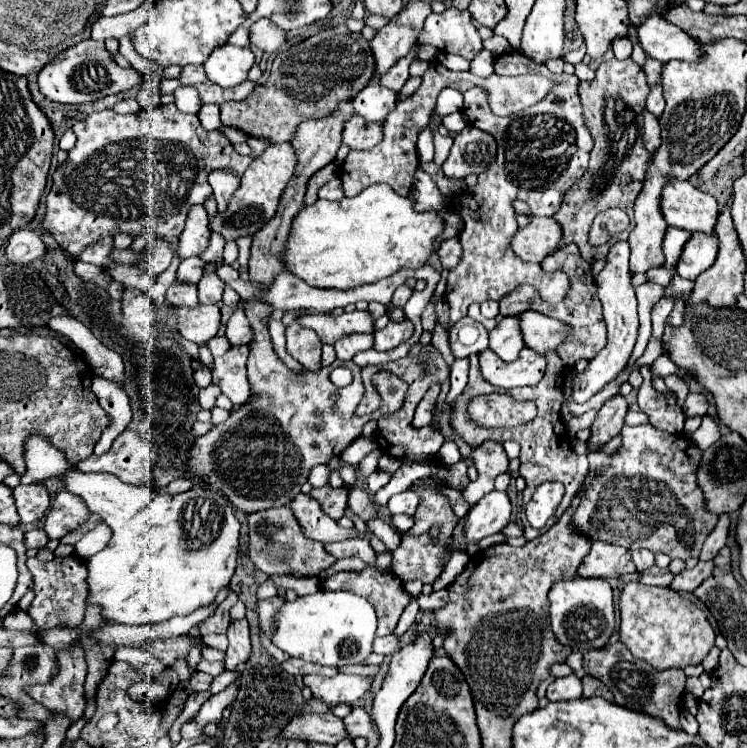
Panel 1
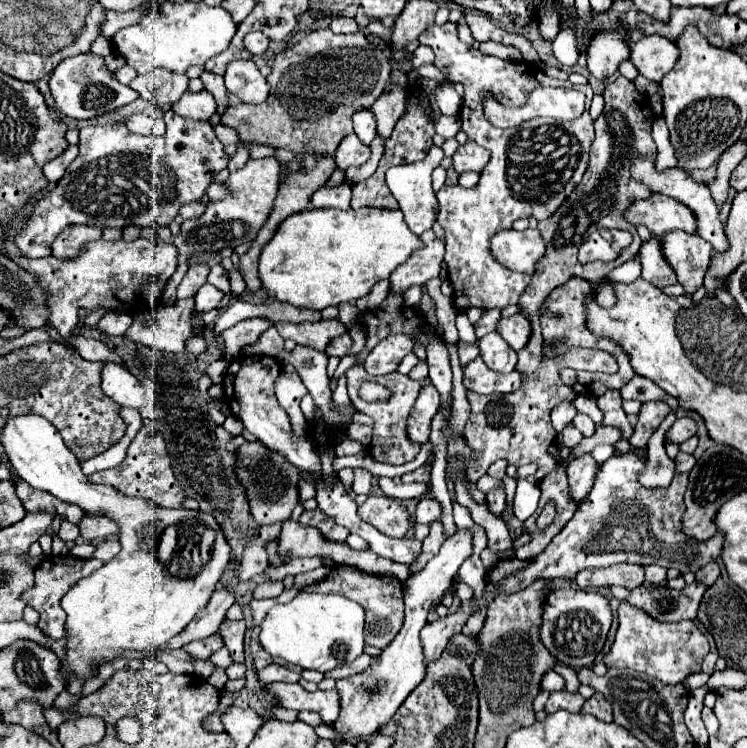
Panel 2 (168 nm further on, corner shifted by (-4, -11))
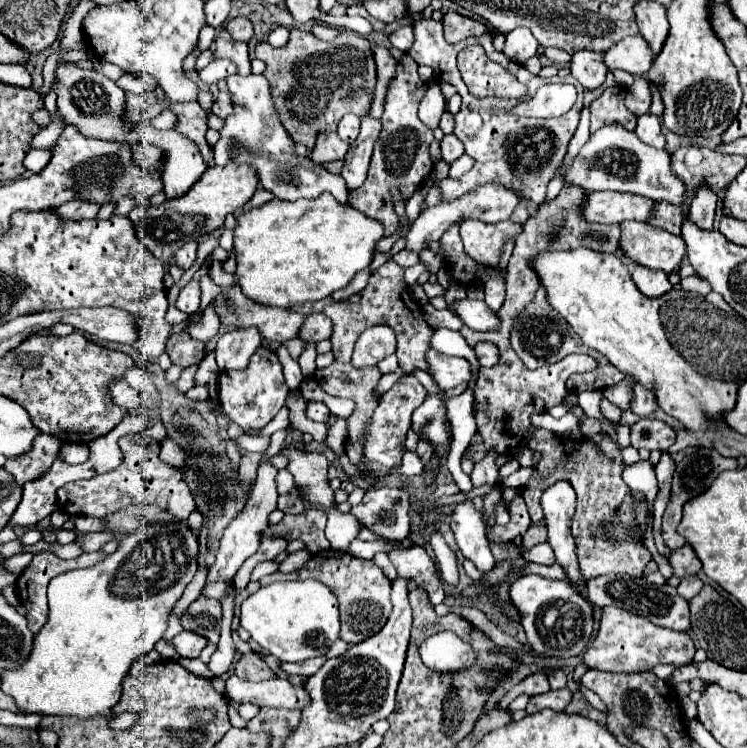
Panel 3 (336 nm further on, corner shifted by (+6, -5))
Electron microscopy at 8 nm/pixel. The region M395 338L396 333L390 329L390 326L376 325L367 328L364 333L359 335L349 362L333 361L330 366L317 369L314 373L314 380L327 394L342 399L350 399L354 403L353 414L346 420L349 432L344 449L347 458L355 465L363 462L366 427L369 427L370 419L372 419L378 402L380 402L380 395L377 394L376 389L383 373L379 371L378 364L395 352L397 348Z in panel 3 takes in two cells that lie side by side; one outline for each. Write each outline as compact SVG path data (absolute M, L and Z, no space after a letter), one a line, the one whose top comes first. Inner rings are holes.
M376 325L359 335L350 364L356 368L378 366L397 348L396 333L390 326Z
M333 361L330 366L317 369L314 373L314 380L327 394L342 399L350 399L354 403L353 414L346 420L349 432L344 449L347 458L355 465L363 462L366 427L369 427L370 419L377 409L378 402L380 402L380 395L377 394L376 389L382 377L383 373L379 371L378 366L356 368L350 362L340 361Z

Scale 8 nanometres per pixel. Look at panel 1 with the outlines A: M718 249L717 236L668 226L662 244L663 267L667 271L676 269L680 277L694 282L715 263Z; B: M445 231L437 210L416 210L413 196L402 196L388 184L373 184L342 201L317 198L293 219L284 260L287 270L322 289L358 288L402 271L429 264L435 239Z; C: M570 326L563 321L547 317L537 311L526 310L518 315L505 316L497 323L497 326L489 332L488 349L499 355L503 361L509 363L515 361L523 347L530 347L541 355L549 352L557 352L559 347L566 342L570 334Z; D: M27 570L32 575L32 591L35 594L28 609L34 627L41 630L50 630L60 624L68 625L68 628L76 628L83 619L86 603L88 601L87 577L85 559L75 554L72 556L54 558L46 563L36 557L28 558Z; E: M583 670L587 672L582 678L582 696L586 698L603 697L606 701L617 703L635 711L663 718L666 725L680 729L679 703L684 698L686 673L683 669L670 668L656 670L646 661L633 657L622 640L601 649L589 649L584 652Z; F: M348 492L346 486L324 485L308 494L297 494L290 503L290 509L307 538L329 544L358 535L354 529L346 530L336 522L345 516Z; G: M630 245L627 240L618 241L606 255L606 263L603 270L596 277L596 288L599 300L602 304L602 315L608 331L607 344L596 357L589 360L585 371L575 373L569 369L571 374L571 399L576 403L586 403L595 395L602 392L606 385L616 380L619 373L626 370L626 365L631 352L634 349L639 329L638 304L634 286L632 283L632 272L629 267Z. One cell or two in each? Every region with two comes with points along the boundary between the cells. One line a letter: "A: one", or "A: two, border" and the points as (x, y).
A: two, border (692, 232), (682, 250), (675, 266), (676, 268)
B: one
C: two, border (519, 316), (519, 326), (525, 345)
D: one
E: two, border (587, 674), (598, 678), (612, 693), (613, 700)
F: two, border (307, 494), (310, 494), (335, 521)
G: one

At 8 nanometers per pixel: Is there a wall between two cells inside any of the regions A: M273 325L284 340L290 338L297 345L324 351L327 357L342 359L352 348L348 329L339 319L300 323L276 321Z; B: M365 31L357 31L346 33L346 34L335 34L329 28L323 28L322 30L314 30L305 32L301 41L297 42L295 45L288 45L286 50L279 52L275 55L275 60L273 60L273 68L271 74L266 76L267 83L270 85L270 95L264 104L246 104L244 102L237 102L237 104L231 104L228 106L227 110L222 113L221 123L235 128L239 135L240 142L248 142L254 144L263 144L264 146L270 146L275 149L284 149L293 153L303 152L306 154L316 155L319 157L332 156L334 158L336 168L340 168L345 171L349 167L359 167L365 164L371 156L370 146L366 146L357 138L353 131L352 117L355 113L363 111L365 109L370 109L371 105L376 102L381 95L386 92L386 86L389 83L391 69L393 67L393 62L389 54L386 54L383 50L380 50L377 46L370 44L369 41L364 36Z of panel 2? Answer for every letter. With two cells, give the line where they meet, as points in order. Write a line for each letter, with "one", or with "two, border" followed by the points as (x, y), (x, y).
A: two, border (347, 331), (335, 335), (326, 344), (324, 351)
B: two, border (353, 133), (349, 133), (336, 146), (333, 156)

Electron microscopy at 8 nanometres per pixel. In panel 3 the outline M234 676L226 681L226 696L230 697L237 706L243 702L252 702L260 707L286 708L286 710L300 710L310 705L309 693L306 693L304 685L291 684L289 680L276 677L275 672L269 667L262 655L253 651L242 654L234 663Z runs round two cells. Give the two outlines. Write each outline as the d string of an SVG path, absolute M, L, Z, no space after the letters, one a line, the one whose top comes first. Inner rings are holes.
M253 651L237 658L234 670L234 676L242 678L242 680L261 681L276 677L275 672L269 667L262 655L254 654Z
M232 675L226 681L225 695L237 706L243 702L252 702L260 707L302 711L310 705L309 693L306 693L304 685L296 686L289 680L278 677L249 681Z

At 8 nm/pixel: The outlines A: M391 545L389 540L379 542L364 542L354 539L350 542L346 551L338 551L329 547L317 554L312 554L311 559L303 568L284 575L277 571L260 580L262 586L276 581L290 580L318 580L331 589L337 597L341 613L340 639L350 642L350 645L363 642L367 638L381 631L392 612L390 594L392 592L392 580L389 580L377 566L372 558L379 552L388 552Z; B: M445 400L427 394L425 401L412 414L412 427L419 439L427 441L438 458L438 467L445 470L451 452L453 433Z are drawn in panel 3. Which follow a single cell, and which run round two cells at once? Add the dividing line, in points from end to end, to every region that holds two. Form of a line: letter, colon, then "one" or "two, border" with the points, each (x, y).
A: two, border (345, 551), (358, 557), (371, 559)
B: one

